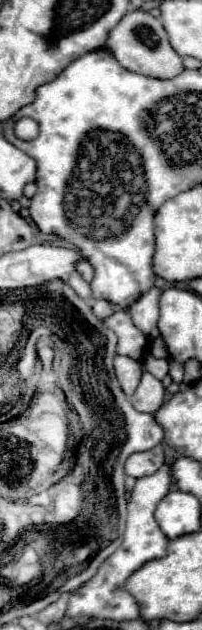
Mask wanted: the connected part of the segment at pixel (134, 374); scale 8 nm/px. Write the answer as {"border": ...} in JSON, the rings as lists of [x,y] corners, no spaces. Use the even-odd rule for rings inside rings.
{"border":[[[115,356],[115,372],[117,372],[117,380],[119,380],[123,392],[127,396],[131,396],[143,376],[141,362],[125,358],[125,356]]]}

